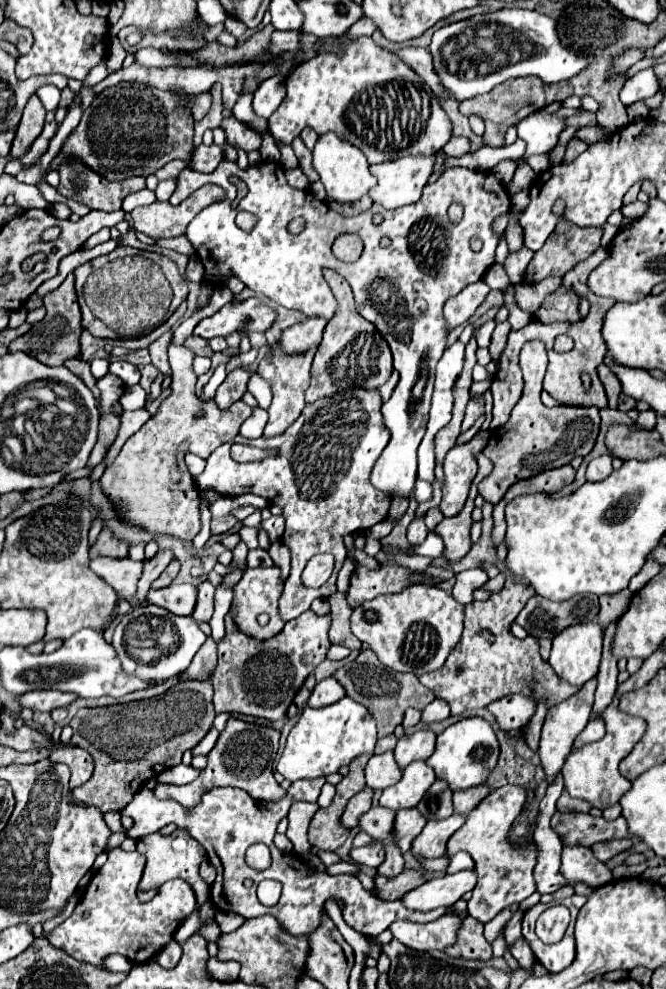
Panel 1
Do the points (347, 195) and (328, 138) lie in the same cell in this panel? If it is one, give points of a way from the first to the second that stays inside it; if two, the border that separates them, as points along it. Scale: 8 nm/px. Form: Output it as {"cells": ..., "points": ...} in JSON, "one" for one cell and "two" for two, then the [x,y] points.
{"cells":"one","points":[[341,167]]}

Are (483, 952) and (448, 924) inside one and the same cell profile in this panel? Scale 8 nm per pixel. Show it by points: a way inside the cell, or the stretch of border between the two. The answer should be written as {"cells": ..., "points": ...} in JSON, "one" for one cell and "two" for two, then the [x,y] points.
{"cells":"two","points":[[446,952],[446,950],[449,947],[452,947],[457,942],[457,935],[459,934],[459,929],[461,929],[462,927],[464,918]]}

